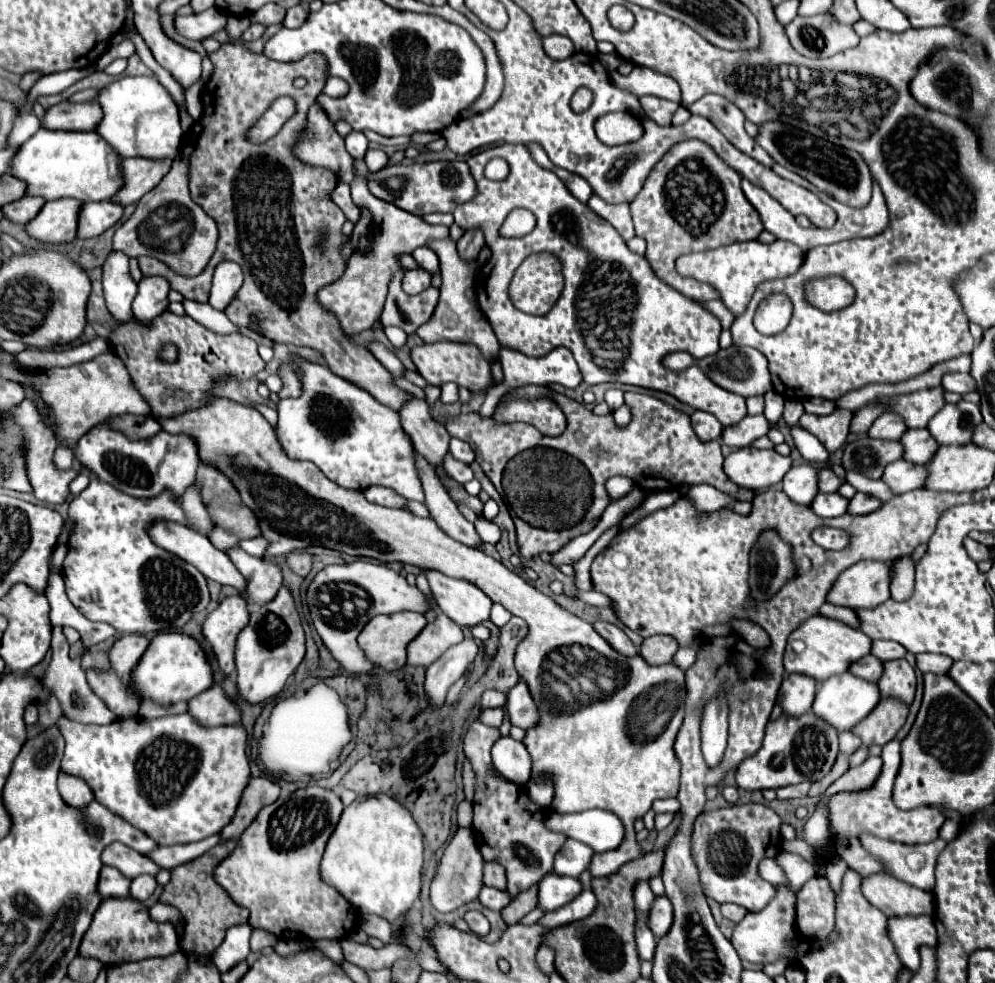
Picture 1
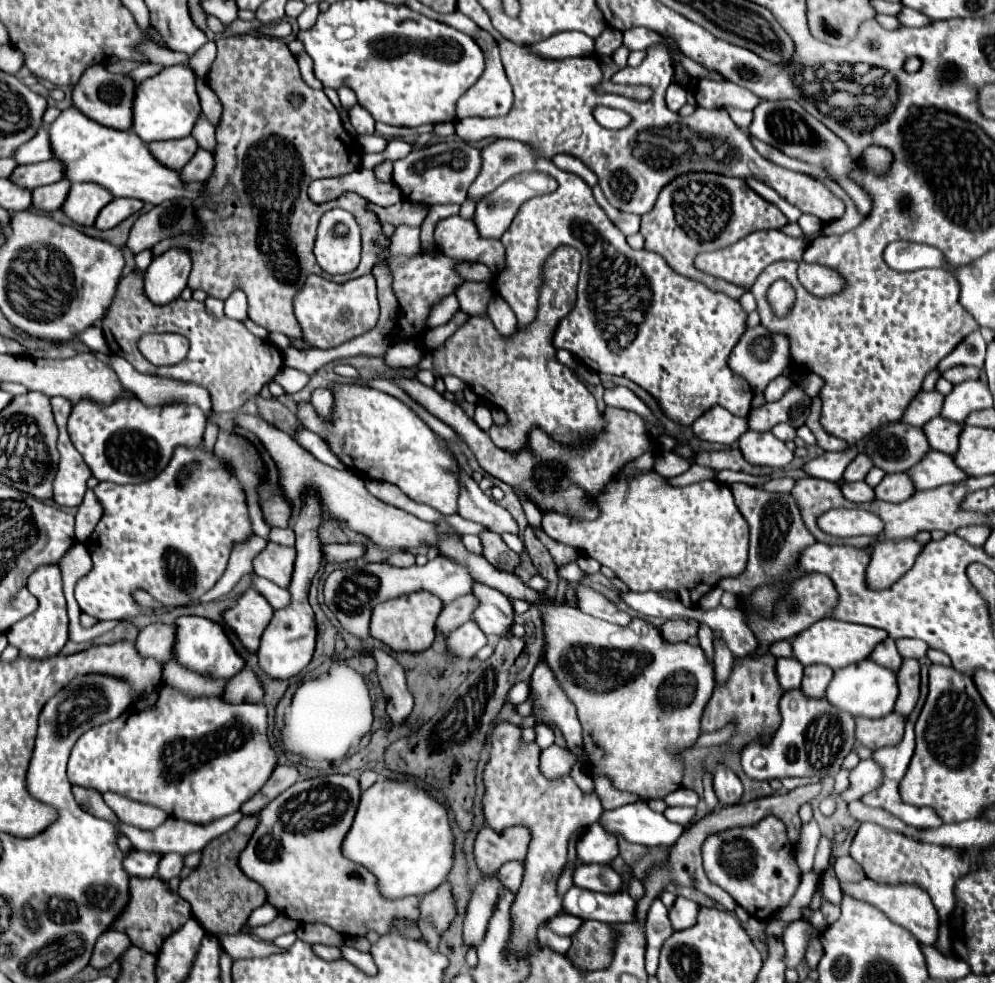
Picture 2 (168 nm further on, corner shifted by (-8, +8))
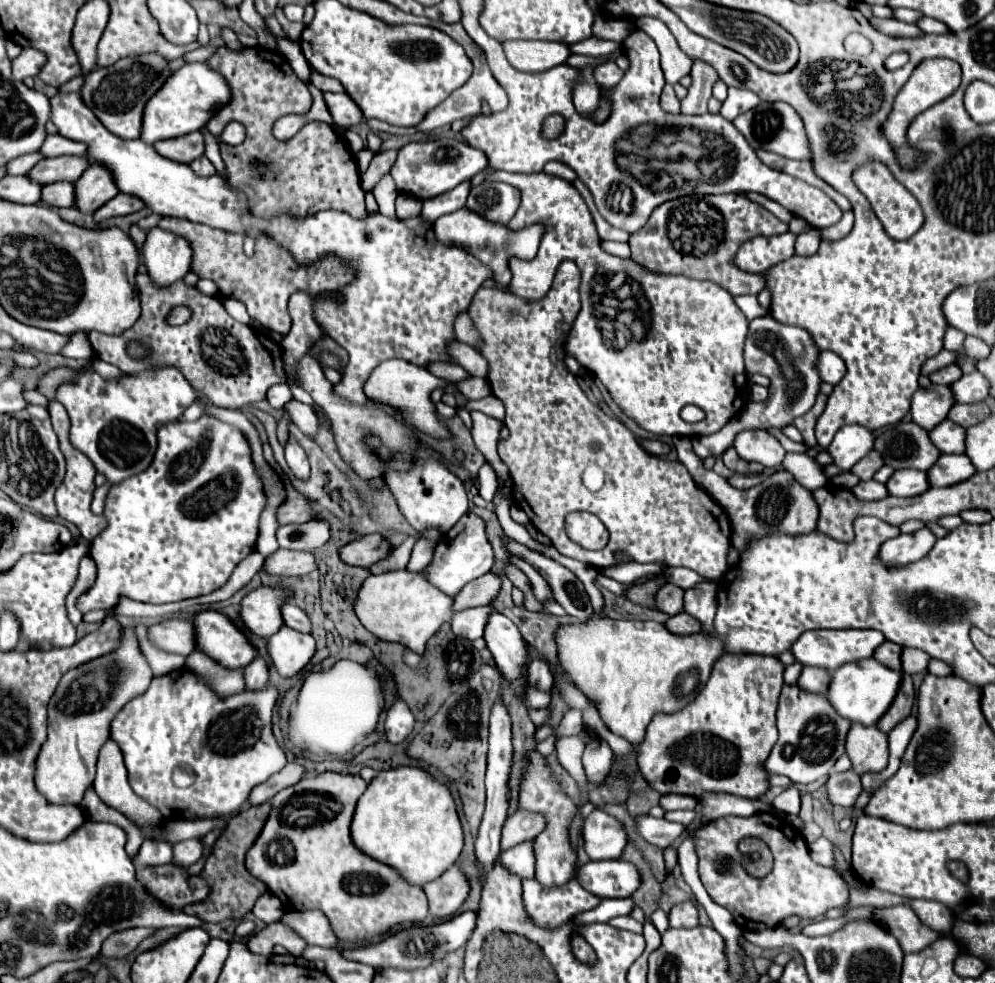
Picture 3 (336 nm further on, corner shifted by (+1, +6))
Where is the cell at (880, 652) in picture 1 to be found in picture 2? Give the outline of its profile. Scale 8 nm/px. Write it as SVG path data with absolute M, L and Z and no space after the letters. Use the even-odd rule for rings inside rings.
M901 639L901 641L897 641L897 647L905 659L921 659L929 651L927 643L923 643L919 639Z

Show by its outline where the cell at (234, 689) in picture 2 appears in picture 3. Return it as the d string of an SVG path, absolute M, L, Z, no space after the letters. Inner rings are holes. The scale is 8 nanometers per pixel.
M254 659L250 665L246 665L242 669L244 673L244 681L246 681L246 689L250 691L258 691L258 689L264 689L266 683L268 683L268 667L266 667L266 661L264 659Z

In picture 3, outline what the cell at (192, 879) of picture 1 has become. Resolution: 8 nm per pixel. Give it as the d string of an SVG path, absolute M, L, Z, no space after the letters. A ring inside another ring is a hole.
M264 803L264 805L258 805L258 807L250 807L246 811L240 811L238 815L234 815L228 821L226 829L216 839L216 843L212 847L212 853L208 855L206 865L204 865L204 869L200 873L200 877L210 885L210 895L206 897L206 901L186 905L184 913L200 917L206 923L220 923L220 921L230 919L230 917L232 919L242 919L242 913L246 915L254 907L256 899L266 891L266 885L262 881L254 879L246 871L244 855L250 849L250 845L254 843L254 839L258 837L268 813L270 813L270 805Z

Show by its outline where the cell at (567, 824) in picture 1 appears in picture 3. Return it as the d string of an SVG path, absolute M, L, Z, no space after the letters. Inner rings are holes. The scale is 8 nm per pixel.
M636 815L634 817L636 823L636 831L638 835L648 841L654 847L666 849L668 845L672 845L680 835L686 833L686 827L680 823L670 823L666 819L656 819L652 815Z

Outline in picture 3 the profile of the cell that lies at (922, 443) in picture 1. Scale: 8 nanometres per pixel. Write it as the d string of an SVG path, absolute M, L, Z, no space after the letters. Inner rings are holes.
M948 417L938 423L932 431L928 431L930 441L942 449L942 453L964 453L964 437L966 437L966 429L960 425L954 425L954 421L950 421Z

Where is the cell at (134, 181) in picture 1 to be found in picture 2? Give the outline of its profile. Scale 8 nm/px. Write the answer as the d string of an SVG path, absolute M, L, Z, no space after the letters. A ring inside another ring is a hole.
M189 135L183 139L173 139L173 141L155 141L149 143L151 153L167 167L171 169L181 169L183 165L187 165L191 161L191 157L197 153L199 145L197 141Z

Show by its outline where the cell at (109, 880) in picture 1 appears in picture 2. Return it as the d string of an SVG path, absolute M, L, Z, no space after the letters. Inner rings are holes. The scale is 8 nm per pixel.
M131 851L127 853L125 857L125 867L127 867L127 873L129 875L139 875L139 877L151 877L157 873L157 865L161 861L161 855L159 853L151 853L151 851Z

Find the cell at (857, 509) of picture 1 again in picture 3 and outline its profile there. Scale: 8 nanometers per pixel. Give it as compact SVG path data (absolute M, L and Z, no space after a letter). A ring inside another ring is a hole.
M914 469L894 471L894 475L886 481L888 495L894 495L894 497L914 497L924 493L928 487L930 485L926 481L926 473L914 471Z

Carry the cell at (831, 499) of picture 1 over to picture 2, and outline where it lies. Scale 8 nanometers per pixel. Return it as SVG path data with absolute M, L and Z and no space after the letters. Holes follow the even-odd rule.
M859 481L859 483L843 483L841 489L843 489L843 495L849 501L853 501L853 503L863 503L863 501L873 501L875 499L873 487L869 487L865 481Z

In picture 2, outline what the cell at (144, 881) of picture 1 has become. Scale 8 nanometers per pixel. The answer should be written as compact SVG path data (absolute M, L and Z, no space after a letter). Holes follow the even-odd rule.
M167 853L167 855L163 855L163 859L159 863L157 875L161 879L169 881L169 879L177 877L183 867L185 867L185 855L181 855L181 853Z

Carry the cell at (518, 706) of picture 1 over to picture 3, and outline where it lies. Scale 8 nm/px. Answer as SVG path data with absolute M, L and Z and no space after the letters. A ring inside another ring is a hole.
M532 659L528 665L528 685L536 687L540 691L552 691L554 679L548 669L548 665L540 659Z

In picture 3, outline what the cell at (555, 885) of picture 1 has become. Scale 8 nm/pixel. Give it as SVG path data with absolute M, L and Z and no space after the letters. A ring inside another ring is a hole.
M588 861L578 869L578 883L600 899L630 897L638 885L640 875L632 863L626 861Z

